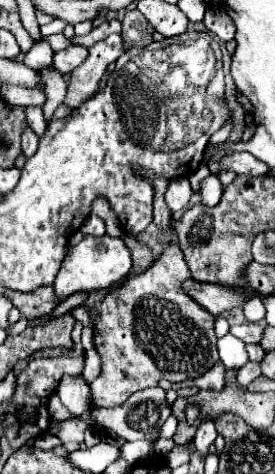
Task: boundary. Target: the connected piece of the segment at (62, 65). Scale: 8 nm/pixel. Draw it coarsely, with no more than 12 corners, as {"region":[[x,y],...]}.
{"region":[[70,44],[54,52],[54,68],[68,74],[84,58],[88,48]]}

